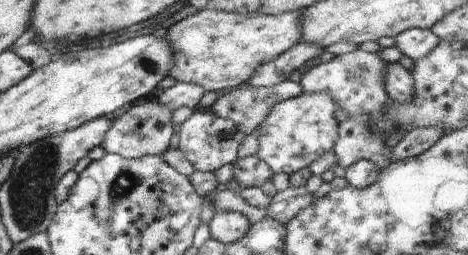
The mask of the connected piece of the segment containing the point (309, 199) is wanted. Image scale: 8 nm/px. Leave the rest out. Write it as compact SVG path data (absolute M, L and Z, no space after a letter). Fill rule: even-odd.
M304 186L288 187L271 198L271 203L265 211L268 218L285 225L316 200L318 197L315 196L315 193L308 192Z

